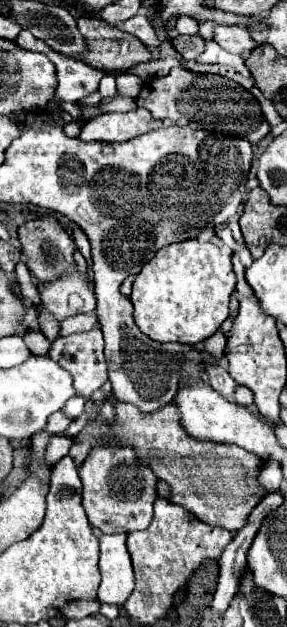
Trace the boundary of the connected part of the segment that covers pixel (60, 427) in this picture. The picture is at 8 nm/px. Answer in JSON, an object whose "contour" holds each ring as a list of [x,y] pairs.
{"contour":[[[58,410],[58,412],[54,412],[54,414],[48,418],[46,432],[48,432],[48,434],[64,434],[70,422],[72,422],[72,418],[68,418],[62,410]]]}

